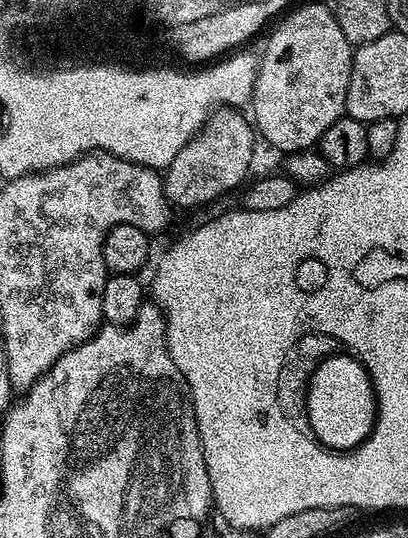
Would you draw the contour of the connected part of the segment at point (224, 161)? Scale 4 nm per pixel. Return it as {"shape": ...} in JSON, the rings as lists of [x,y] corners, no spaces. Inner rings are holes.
{"shape":[[[232,107],[217,109],[193,135],[190,143],[186,143],[186,147],[174,155],[162,173],[164,194],[168,197],[169,205],[177,210],[200,209],[226,196],[231,189],[239,190],[245,184],[244,176],[252,165],[252,148],[256,141],[258,145],[258,137],[253,122],[240,113],[243,112]]]}

